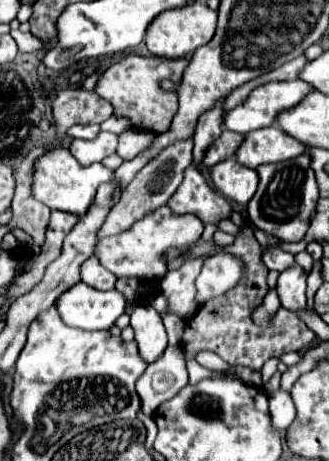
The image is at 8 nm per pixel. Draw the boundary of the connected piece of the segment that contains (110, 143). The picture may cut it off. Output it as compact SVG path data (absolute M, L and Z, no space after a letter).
M101 131L99 137L85 141L85 139L73 139L69 145L69 151L81 165L91 165L95 161L101 161L103 157L115 153L117 149L117 135Z

